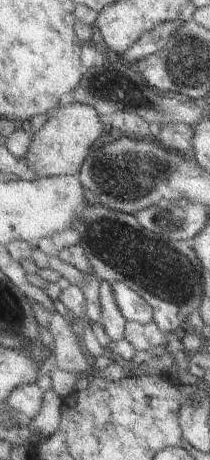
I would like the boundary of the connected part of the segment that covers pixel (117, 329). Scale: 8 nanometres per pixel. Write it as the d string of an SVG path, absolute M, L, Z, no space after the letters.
M107 280L101 285L101 302L103 307L101 325L109 335L109 339L112 343L125 339L129 322L121 312L121 307L117 305L113 285Z

